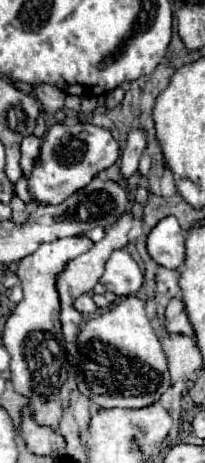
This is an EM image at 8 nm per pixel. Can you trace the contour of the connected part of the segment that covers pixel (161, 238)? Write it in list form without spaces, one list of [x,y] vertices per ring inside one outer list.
[[[166,217],[148,235],[148,253],[158,265],[178,269],[184,263],[184,241],[184,231],[176,217]]]

